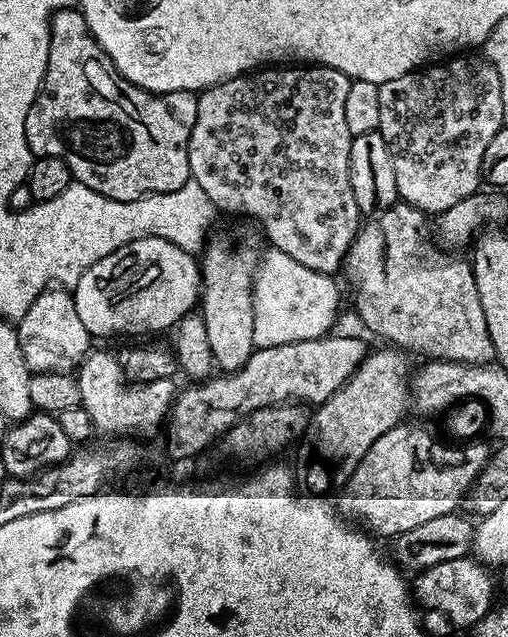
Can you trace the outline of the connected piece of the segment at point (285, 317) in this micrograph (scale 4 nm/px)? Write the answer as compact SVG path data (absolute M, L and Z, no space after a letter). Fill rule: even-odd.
M275 249L265 250L252 278L256 347L274 347L327 336L333 330L336 306L340 303L336 281L333 276L306 269L306 265L298 265L298 261L286 253Z

